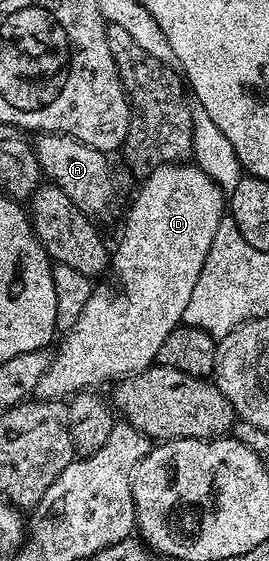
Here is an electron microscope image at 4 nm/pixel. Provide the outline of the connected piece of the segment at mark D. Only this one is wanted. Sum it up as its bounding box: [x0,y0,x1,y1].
[33,162,227,400]

